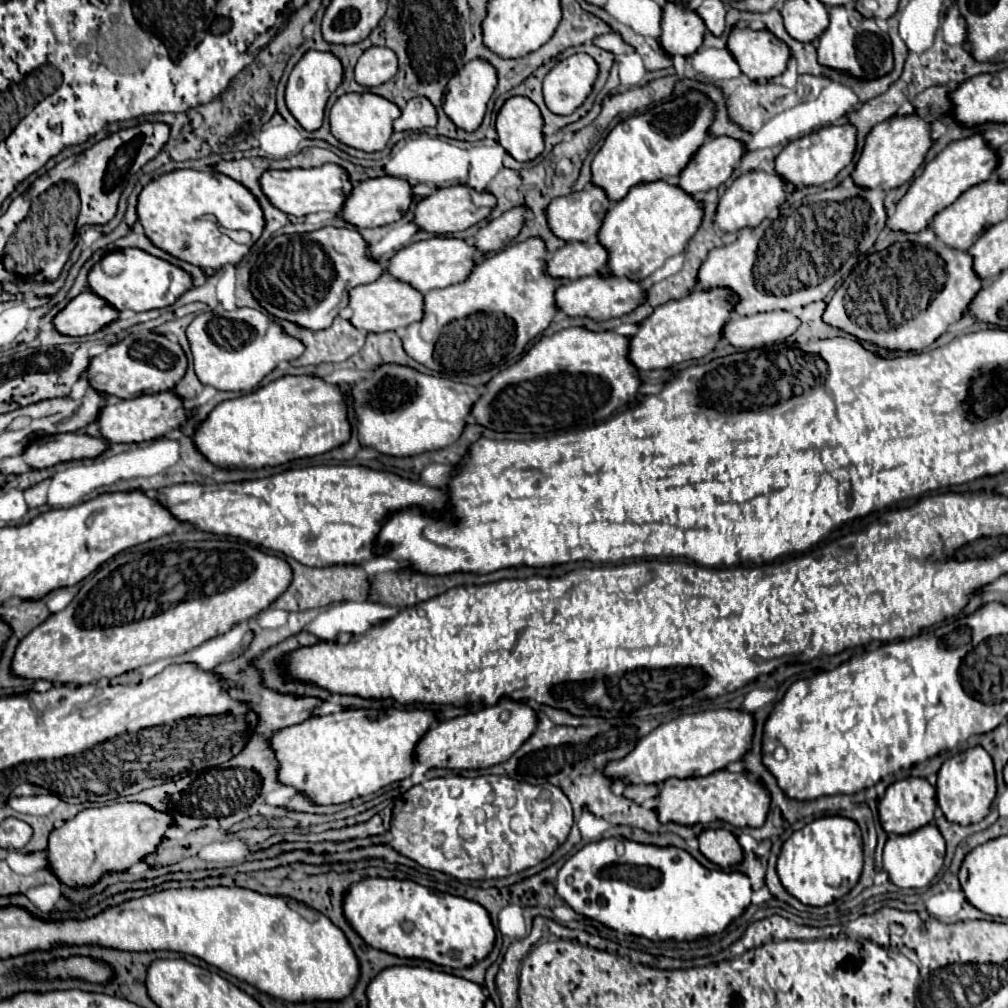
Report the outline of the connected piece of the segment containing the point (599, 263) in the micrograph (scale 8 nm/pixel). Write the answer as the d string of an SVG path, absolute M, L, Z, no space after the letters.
M569 242L547 260L547 272L555 278L583 278L607 268L609 252L599 242Z

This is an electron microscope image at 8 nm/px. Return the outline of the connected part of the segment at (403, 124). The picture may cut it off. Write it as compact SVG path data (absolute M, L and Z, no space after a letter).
M419 96L407 102L401 116L393 122L393 128L395 130L419 130L419 128L435 126L435 124L437 124L435 106L425 96Z

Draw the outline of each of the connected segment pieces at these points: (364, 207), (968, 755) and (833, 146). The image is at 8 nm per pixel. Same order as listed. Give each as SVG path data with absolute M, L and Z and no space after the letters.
M381 176L381 178L369 178L353 186L351 198L347 198L343 206L343 218L357 226L357 228L375 228L375 226L385 226L391 222L401 220L401 216L409 210L413 202L413 188L407 180L395 178L395 176Z
M975 746L945 760L937 774L937 804L949 822L961 826L981 822L987 816L989 806L995 798L995 790L997 788L995 788L993 760L981 746Z
M853 124L823 126L813 134L789 142L775 158L775 172L795 188L819 186L831 182L853 160L855 150L857 150L857 128Z

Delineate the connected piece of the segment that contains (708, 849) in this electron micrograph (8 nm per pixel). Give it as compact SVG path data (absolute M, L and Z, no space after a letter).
M709 828L699 834L699 850L703 856L711 862L715 862L721 868L729 868L741 862L743 852L737 842L737 838L725 830L725 828Z

